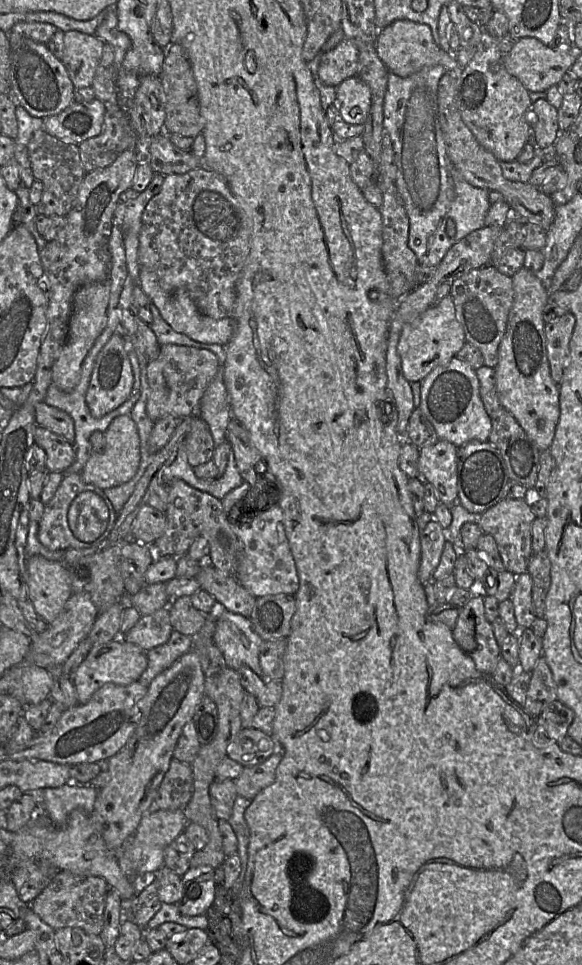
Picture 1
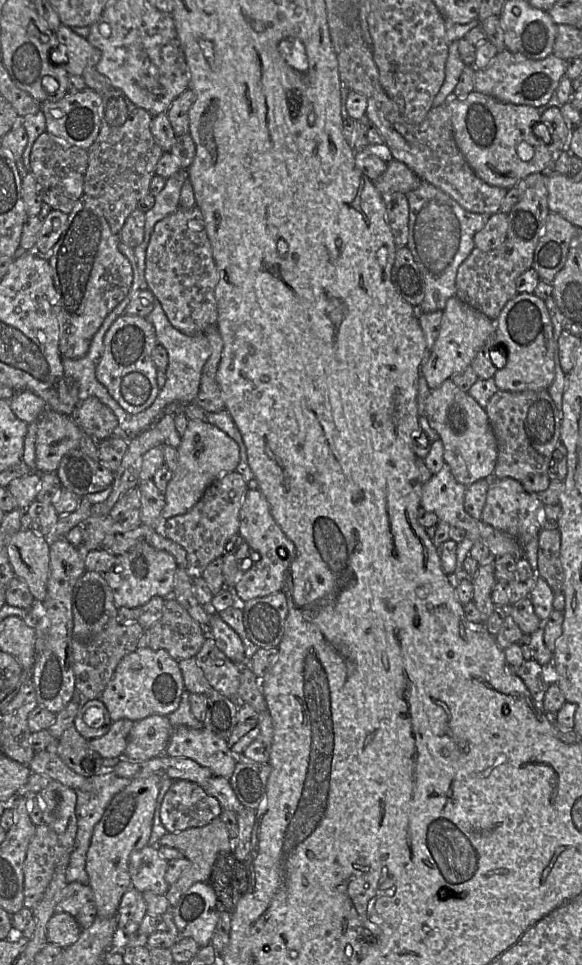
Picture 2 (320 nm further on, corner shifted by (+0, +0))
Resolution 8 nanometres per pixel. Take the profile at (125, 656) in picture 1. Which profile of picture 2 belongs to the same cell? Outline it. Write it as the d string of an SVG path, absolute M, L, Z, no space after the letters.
M149 647L138 648L126 655L116 667L113 677L100 697L111 721L129 719L137 722L150 715L169 716L173 713L178 708L185 691L178 661L166 650L152 650Z

